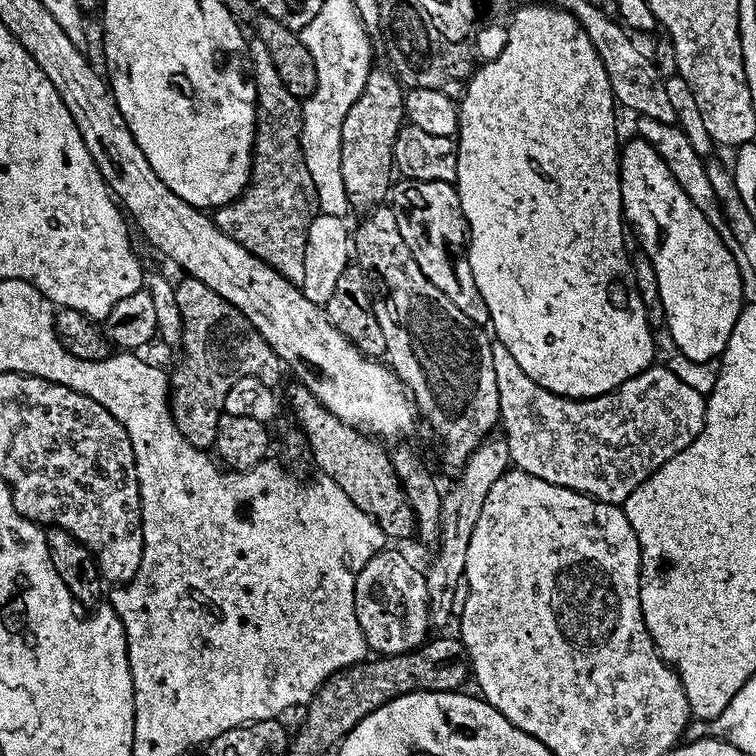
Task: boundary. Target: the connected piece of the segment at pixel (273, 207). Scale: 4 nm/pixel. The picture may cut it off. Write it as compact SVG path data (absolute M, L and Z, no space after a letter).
M248 40L250 75L256 87L256 141L252 143L252 173L244 191L228 204L215 209L214 219L218 230L225 232L234 242L246 246L262 262L278 270L291 284L299 286L306 278L306 238L316 208L316 187L310 170L306 170L306 158L302 154L300 135L304 125L301 97L290 94L275 68L266 46L260 40Z

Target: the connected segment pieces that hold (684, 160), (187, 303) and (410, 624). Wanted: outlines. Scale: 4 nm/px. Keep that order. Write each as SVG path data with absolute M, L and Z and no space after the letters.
M645 116L637 117L635 122L637 130L635 133L648 144L655 146L659 156L670 167L670 172L674 174L675 180L682 186L682 190L686 190L690 202L694 202L694 206L698 206L698 210L702 210L706 222L710 222L710 226L714 226L718 238L722 238L722 242L726 242L726 250L730 250L730 254L734 254L734 262L738 262L740 277L745 282L751 281L754 273L750 270L750 262L746 259L746 253L743 252L741 244L738 243L738 238L734 238L734 233L731 232L730 226L724 220L724 212L714 194L714 186L710 186L710 178L706 174L703 157L700 157L694 151L689 139L677 125L660 123L657 119L646 118Z
M191 278L175 285L178 314L182 316L182 338L179 351L184 351L180 365L170 376L170 407L176 429L195 448L211 449L216 443L218 422L224 415L224 403L230 386L238 378L258 378L266 386L279 385L282 365L278 354L258 334L258 330L226 298L214 294L210 286Z
M388 551L373 554L356 576L354 586L354 610L362 634L368 640L369 649L385 657L420 648L430 629L425 573L416 569L402 553Z

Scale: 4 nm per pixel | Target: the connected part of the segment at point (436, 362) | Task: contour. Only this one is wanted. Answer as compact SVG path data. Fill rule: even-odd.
M377 206L371 209L361 220L364 221L357 228L354 228L354 260L355 263L360 265L364 273L369 277L376 276L377 282L384 287L384 292L375 293L372 309L378 318L378 326L382 326L382 335L386 338L386 350L384 351L386 363L395 372L400 383L404 385L419 419L423 423L425 420L428 423L429 430L440 439L440 456L444 459L445 466L460 470L467 463L470 456L474 454L475 448L483 443L488 436L493 435L494 429L500 423L498 378L494 378L492 340L489 333L481 325L470 322L470 318L466 318L466 314L462 314L462 310L458 310L458 306L454 306L454 302L450 302L450 298L446 298L446 294L442 294L442 290L438 290L438 286L434 286L434 282L430 282L430 278L426 278L426 274L422 274L422 270L418 270L418 262L414 262L414 254L410 254L410 246L406 246L406 238L402 238L402 233L398 231L398 222L394 218L394 210L391 206Z

